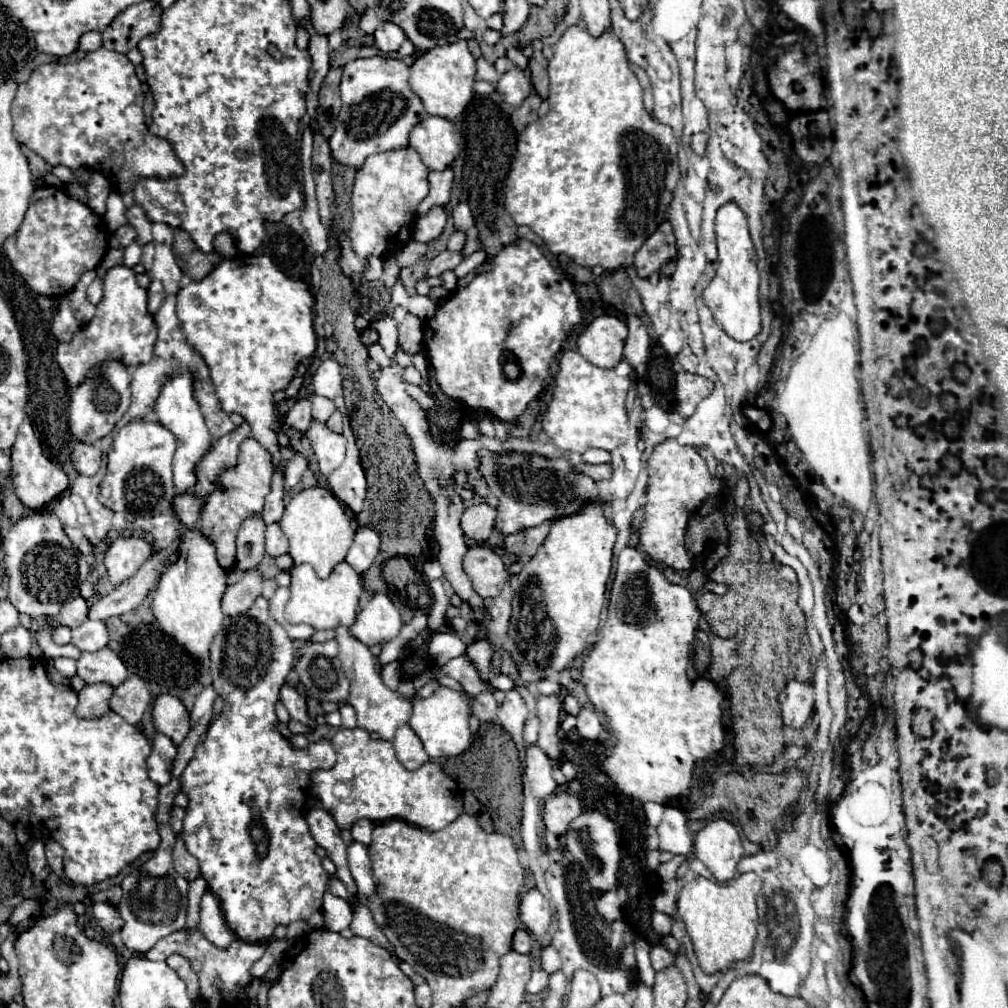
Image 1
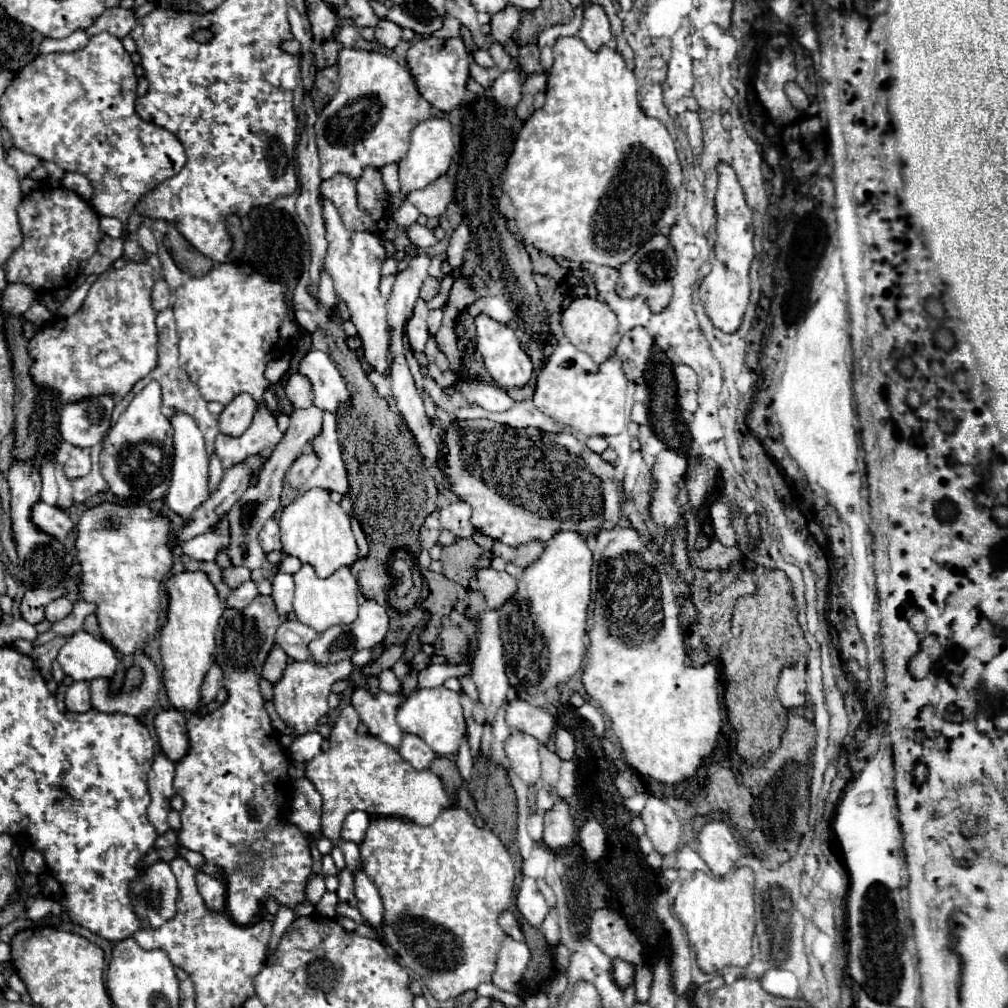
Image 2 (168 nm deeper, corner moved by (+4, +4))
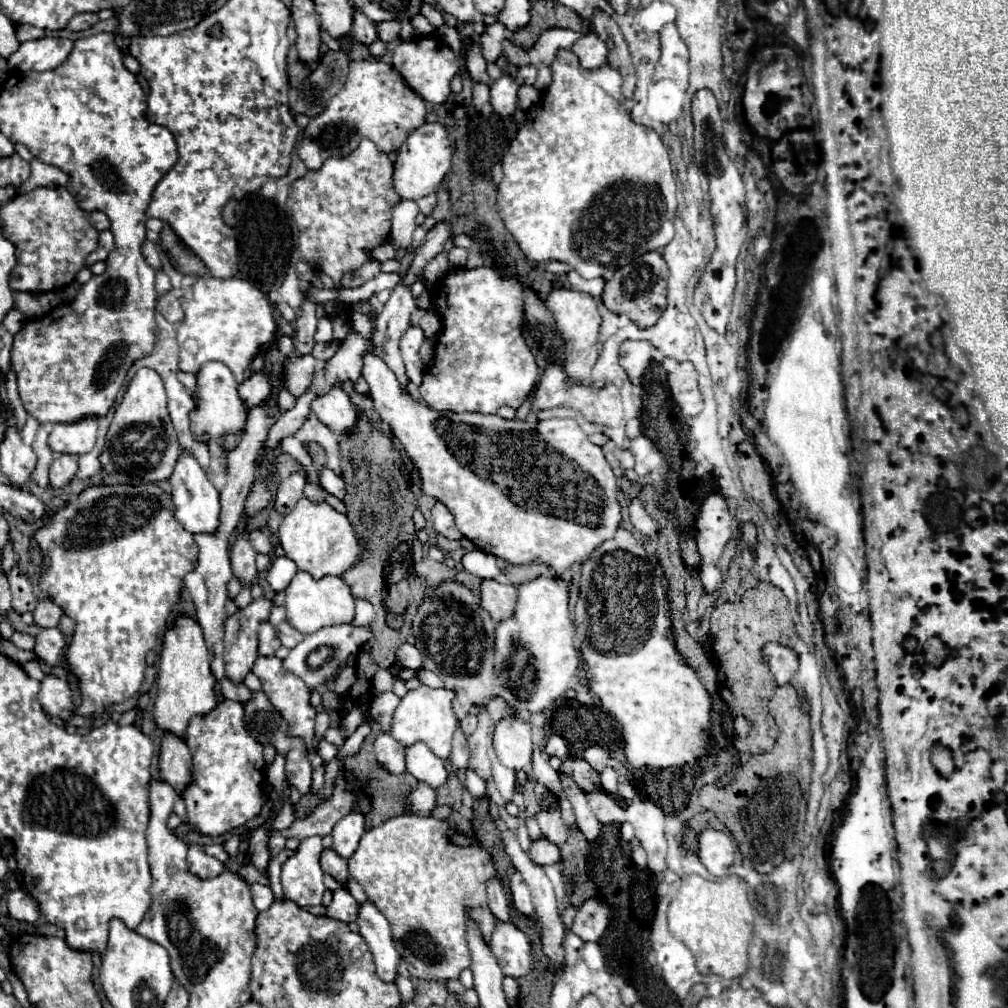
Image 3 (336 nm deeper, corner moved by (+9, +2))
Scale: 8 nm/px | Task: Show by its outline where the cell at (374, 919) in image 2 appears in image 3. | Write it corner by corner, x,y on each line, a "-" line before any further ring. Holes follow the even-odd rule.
366,901
360,905
356,923
360,925
360,935
364,937
374,955
374,965
380,979
384,979
386,983
394,983
398,975
400,953
396,951
386,917
374,907
372,901

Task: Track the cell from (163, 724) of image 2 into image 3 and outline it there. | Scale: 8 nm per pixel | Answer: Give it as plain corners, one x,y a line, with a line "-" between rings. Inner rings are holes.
170,733
162,739
160,779
168,779
168,783
176,787
176,793
182,793
192,781
192,755
180,737

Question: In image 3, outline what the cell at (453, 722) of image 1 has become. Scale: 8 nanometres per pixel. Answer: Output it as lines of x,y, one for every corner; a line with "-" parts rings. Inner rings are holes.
420,685
418,689
408,691
400,699
400,705
394,711
394,723
392,723
390,735
398,743
402,743
404,747
410,747
416,741
422,741
434,751
434,755
438,755
440,759
448,759
452,735
458,727
458,719
456,719
454,709
452,709
452,699
454,699
452,691
432,689
432,687
426,687
426,685

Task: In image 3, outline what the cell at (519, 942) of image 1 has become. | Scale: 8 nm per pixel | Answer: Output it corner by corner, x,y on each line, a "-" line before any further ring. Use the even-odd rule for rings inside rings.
492,877
486,883
486,893
488,893
488,907
494,913
494,917
498,917
500,921
510,921
508,899
506,899
506,893
504,893
504,889
496,877

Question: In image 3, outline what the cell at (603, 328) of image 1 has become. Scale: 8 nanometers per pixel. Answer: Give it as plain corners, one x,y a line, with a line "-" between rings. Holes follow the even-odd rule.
554,289
546,297
546,307
552,311
552,315
556,319
556,327
562,333
564,343
566,343
564,369
566,369
568,385
576,383
576,381
584,383
590,377
590,371
602,349
600,341
598,341
598,329
600,329
602,317
598,313
596,301
588,293
580,293
580,291
572,291
572,289

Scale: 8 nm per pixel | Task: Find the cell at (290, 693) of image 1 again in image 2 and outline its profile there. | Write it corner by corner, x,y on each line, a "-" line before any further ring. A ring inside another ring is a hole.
275,645
275,647
273,647
273,651
269,653
267,661
265,661
263,677
275,685
277,681
281,681
285,667
287,667
287,655
283,653
283,649
281,649
279,645

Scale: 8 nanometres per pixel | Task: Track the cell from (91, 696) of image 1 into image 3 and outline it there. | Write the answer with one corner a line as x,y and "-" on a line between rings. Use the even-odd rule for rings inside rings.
46,675
40,681
38,701
42,709
52,717
62,717
68,721
74,715
74,703
72,703
72,689
64,679
58,679
54,675

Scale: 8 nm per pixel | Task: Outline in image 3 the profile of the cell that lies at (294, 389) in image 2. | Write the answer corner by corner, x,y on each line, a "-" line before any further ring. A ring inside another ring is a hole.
304,355
300,359
296,359
290,367
288,367
288,377
286,377
286,387
290,389
292,395
300,397
312,383
314,377
314,369
316,369
316,359
312,355

